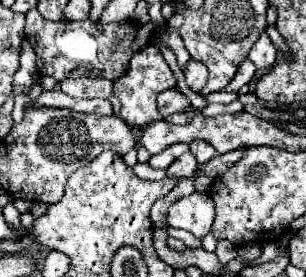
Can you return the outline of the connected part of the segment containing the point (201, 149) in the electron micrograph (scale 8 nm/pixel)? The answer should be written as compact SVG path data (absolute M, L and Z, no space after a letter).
M194 140L194 142L190 144L190 150L196 152L196 160L198 160L200 164L206 164L210 158L216 156L214 146L210 146L206 140Z

